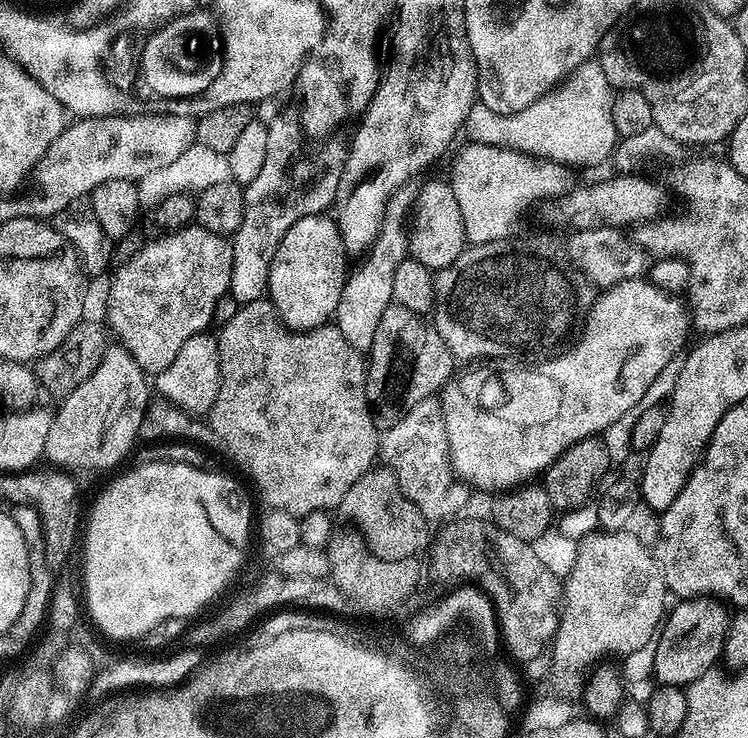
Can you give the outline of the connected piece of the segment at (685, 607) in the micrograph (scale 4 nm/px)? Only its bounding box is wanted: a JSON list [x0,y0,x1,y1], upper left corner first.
[654,596,730,686]

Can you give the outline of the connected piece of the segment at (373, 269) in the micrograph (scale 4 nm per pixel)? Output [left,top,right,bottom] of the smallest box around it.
[334,222,409,354]

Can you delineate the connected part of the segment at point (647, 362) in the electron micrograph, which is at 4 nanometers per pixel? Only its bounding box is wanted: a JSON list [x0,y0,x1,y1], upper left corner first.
[438,278,690,494]

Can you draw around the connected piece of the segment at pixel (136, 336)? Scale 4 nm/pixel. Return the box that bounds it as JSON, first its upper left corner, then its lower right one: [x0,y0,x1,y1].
[107,222,232,374]

